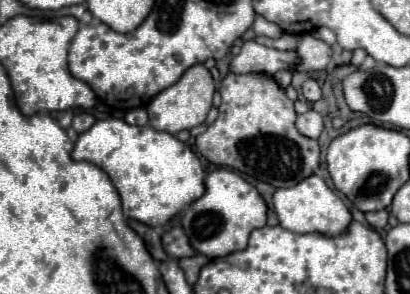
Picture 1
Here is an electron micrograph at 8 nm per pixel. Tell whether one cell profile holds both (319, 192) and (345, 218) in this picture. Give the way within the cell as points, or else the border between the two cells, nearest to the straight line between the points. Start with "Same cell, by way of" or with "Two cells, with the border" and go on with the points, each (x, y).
Same cell, by way of (330, 206)

